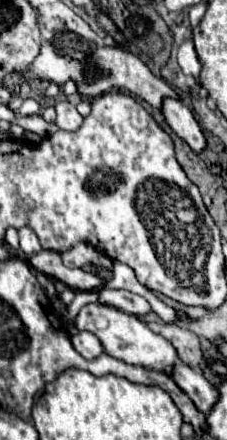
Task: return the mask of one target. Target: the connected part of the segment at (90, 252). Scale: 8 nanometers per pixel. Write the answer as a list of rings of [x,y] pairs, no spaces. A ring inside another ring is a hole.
[[[81,243],[75,245],[73,249],[61,253],[61,259],[67,267],[85,267],[85,265],[93,265],[93,267],[101,267],[107,271],[113,271],[113,259],[109,259],[105,253],[99,253],[97,249],[93,249],[93,245],[89,243]]]

